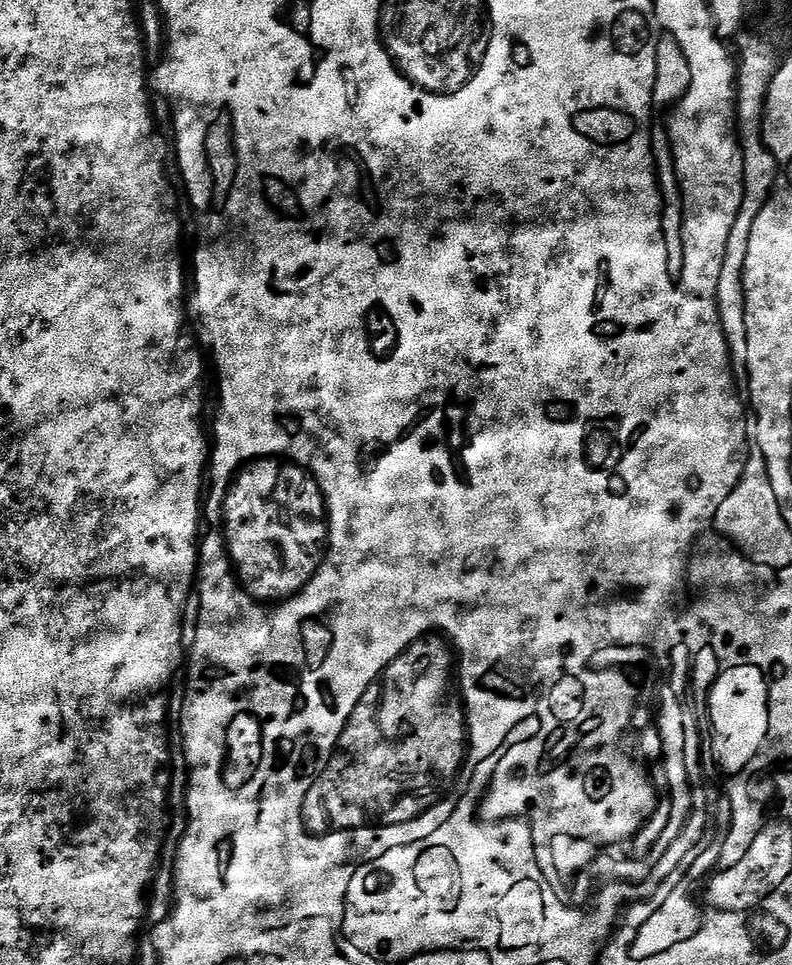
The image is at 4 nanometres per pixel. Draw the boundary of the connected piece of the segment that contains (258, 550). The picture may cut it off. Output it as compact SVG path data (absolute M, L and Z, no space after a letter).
M265 456L236 473L224 500L222 531L244 591L261 602L279 602L306 588L324 560L327 502L308 469L287 458Z

